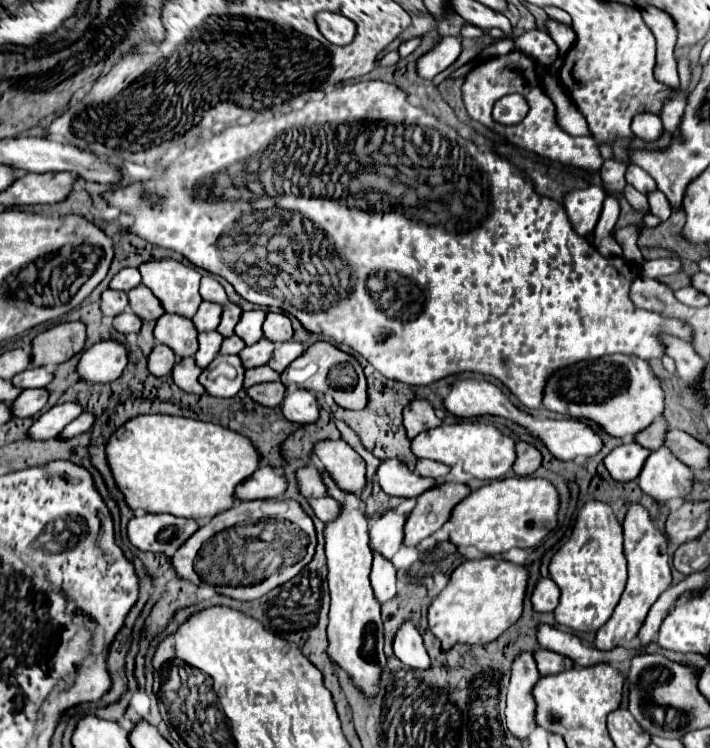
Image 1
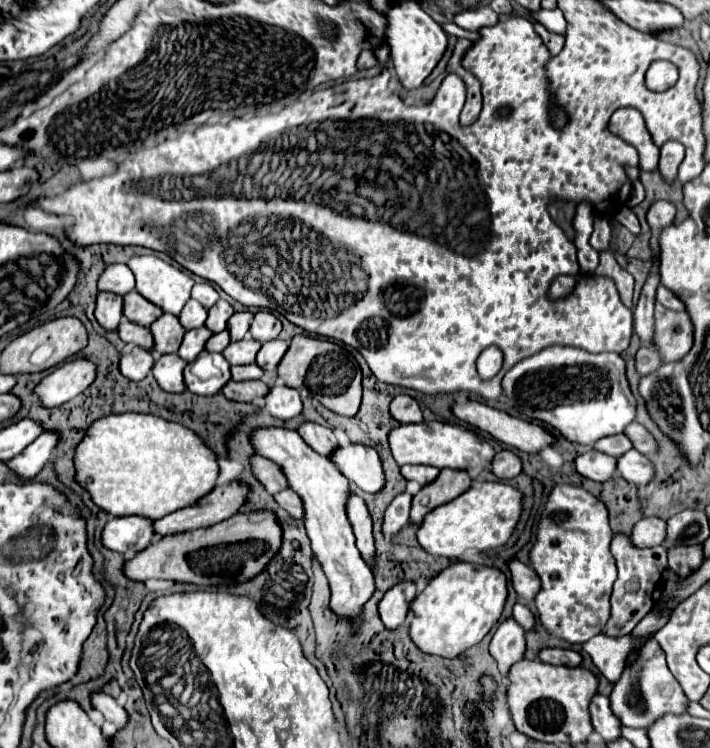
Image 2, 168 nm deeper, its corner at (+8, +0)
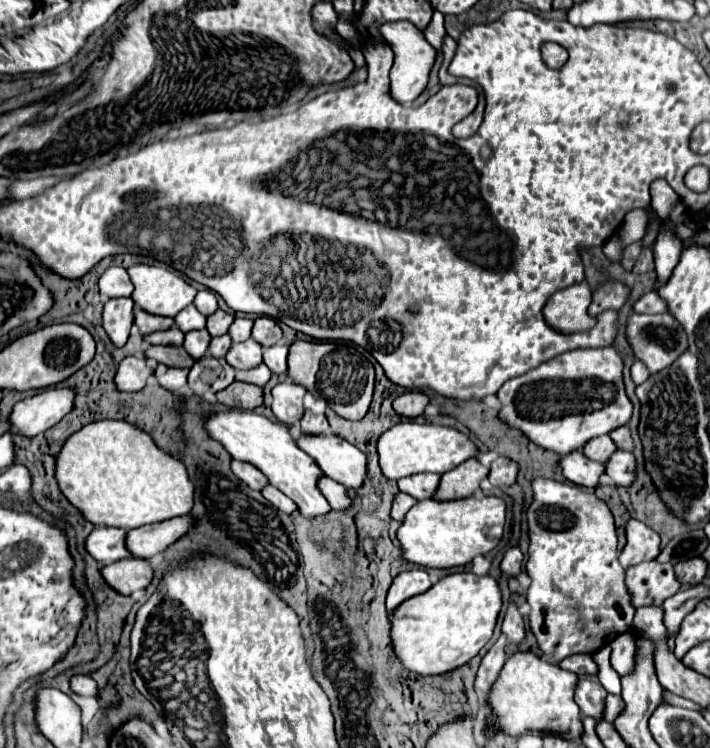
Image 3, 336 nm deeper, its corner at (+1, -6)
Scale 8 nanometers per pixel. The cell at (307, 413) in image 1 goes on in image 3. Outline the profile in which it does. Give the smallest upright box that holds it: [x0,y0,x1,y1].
[272,381,306,425]

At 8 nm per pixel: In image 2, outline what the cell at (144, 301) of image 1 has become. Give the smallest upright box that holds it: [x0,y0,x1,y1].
[123,291,163,327]

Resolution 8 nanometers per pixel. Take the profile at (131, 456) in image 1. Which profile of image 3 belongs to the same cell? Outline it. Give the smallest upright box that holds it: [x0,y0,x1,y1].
[56,419,194,529]

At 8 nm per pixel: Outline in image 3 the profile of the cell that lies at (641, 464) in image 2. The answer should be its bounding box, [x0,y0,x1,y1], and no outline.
[604,451,634,487]

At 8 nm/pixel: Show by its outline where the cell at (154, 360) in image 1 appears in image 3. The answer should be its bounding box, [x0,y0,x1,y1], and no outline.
[114,357,152,391]

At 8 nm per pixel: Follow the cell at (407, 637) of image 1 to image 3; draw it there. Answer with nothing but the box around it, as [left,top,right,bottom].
[386,569,432,613]

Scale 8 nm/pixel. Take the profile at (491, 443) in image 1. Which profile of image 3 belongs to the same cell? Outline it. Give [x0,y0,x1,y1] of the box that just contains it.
[378,421,476,479]

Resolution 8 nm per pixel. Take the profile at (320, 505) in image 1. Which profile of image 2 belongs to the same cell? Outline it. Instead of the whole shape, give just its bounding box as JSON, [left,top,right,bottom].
[275,489,305,519]

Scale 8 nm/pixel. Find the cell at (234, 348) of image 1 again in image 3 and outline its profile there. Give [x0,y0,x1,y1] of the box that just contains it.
[208,333,232,357]

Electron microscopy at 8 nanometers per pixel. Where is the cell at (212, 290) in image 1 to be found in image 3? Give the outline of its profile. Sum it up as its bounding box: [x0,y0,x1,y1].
[194,289,218,315]

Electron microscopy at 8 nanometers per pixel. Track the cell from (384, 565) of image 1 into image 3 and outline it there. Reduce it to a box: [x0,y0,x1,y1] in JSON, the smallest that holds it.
[318,477,352,509]

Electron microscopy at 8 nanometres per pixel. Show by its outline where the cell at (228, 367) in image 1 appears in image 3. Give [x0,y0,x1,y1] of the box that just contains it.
[188,355,234,395]

